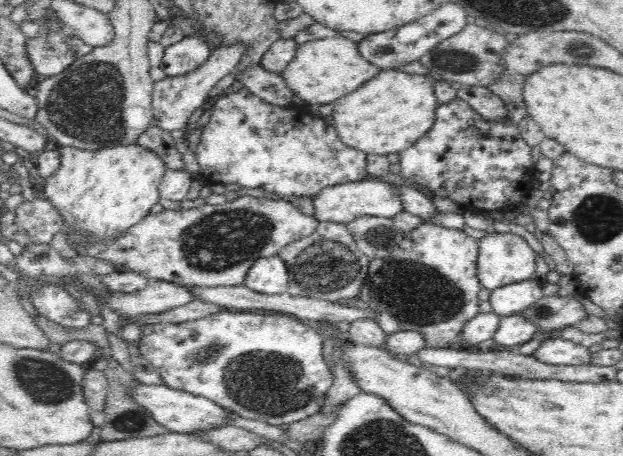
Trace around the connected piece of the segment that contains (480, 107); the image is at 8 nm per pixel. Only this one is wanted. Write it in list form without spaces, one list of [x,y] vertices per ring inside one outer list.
[[[464,84],[457,90],[457,96],[486,120],[495,121],[510,115],[506,103],[488,87]]]

